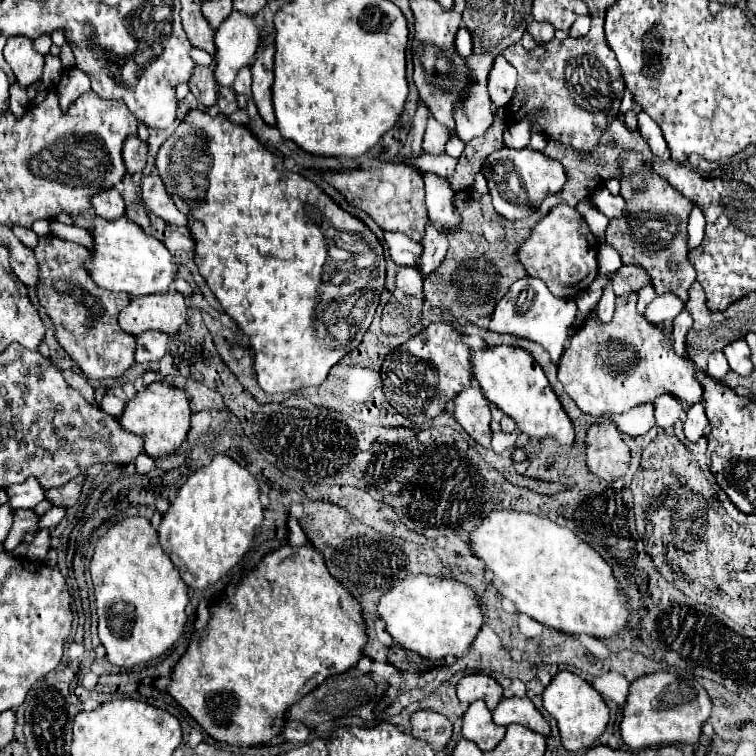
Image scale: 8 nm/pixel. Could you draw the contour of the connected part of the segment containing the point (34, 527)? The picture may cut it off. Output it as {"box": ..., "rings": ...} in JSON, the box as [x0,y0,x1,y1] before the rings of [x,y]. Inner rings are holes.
{"box":[5,509,41,551],"rings":[[[19,509],[15,511],[15,519],[13,519],[13,529],[9,531],[9,537],[5,539],[5,549],[7,551],[13,551],[27,533],[35,535],[39,531],[39,521],[41,521],[41,515],[37,515],[33,509]]]}

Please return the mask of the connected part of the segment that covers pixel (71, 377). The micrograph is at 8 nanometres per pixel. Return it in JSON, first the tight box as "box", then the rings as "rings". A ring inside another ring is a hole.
{"box":[63,369,95,403],"rings":[[[65,369],[63,371],[63,377],[65,377],[65,381],[73,387],[73,389],[77,389],[83,397],[85,397],[85,401],[87,403],[95,403],[95,389],[89,385],[89,381],[87,381],[87,377],[83,377],[83,375],[79,375],[79,373],[73,373],[71,369]]]}

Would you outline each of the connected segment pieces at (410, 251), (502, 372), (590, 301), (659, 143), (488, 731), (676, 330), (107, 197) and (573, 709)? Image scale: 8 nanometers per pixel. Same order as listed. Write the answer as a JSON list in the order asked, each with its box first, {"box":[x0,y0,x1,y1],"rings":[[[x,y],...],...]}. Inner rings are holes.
[{"box":[385,233,421,269],"rings":[[[385,233],[385,243],[389,247],[391,259],[401,267],[415,267],[419,269],[419,257],[421,257],[421,245],[411,241],[403,233]]]},{"box":[473,345,575,453],"rings":[[[499,345],[491,349],[473,351],[473,375],[479,381],[483,395],[505,411],[519,427],[535,439],[553,437],[561,449],[571,453],[575,445],[575,427],[569,415],[565,413],[559,397],[551,389],[541,365],[533,359],[531,353],[517,345]]]},{"box":[575,275,611,325],"rings":[[[599,275],[597,281],[593,281],[593,285],[591,285],[589,289],[585,289],[585,293],[581,293],[581,295],[577,297],[577,307],[579,307],[579,311],[577,311],[577,321],[575,321],[575,325],[581,325],[581,321],[595,309],[597,301],[599,301],[599,297],[601,297],[601,289],[605,287],[605,281],[607,281],[609,277],[611,277],[611,275]]]},{"box":[639,111,673,161],"rings":[[[643,111],[639,113],[639,131],[641,131],[641,135],[643,135],[645,141],[649,143],[653,155],[655,155],[659,161],[673,161],[673,159],[671,159],[669,145],[667,145],[665,137],[663,137],[659,125],[657,125],[649,115],[645,115]]]},{"box":[463,701,505,751],"rings":[[[475,701],[463,715],[463,737],[477,743],[481,751],[491,751],[505,737],[505,727],[493,723],[485,701]]]},{"box":[671,311,691,359],"rings":[[[681,311],[675,321],[673,321],[673,331],[671,331],[671,339],[673,339],[673,347],[679,353],[679,357],[689,359],[687,355],[687,345],[685,345],[685,333],[691,329],[691,315],[689,311]]]},{"box":[91,189,125,221],"rings":[[[107,189],[105,193],[99,193],[97,197],[93,197],[91,205],[95,213],[105,221],[113,221],[125,215],[125,201],[117,189]]]},{"box":[543,671,611,751],"rings":[[[559,671],[553,677],[553,681],[543,693],[543,705],[557,719],[561,743],[567,751],[583,751],[593,747],[593,743],[605,733],[607,723],[611,719],[609,707],[605,705],[603,697],[587,681],[583,681],[571,671]]]}]

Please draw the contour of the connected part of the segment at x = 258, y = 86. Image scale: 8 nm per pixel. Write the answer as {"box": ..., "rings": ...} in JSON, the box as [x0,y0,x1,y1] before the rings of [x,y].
{"box":[251,45,275,127],"rings":[[[267,45],[261,53],[259,59],[255,59],[251,71],[253,71],[253,101],[257,105],[257,111],[261,119],[275,127],[275,113],[273,113],[273,99],[271,99],[271,89],[273,89],[273,57],[275,57],[275,47]]]}

